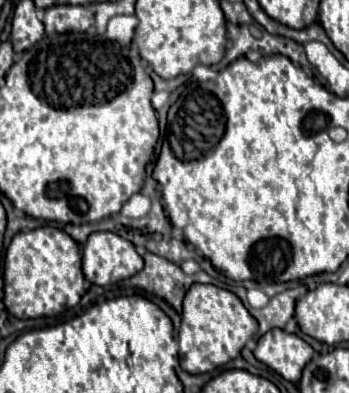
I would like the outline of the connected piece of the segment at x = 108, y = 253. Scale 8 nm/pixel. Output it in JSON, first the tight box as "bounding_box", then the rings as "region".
{"bounding_box":[82,232,144,286],"region":[[[92,232],[82,250],[84,276],[98,286],[130,278],[144,266],[134,244],[114,232]]]}

